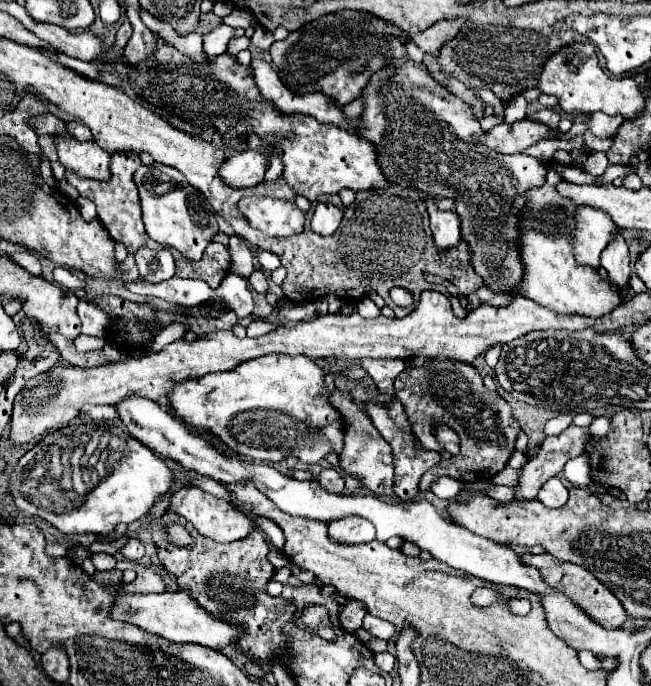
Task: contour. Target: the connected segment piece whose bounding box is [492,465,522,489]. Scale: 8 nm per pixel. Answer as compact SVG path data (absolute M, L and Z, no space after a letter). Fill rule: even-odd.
M506 465L492 481L494 481L496 485L506 485L506 487L516 489L516 483L518 483L518 479L520 479L520 471L522 471L522 467L520 467L520 469L512 469L512 467Z

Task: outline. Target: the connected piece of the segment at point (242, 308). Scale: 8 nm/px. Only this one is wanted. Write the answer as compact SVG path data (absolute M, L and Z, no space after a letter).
M230 273L218 289L212 289L212 297L222 299L232 311L236 311L238 317L248 317L254 309L248 279L236 273Z

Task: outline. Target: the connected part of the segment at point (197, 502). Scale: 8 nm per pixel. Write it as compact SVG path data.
M190 485L180 487L180 489L170 497L168 511L180 513L186 521L190 521L190 523L198 529L200 535L210 537L210 539L220 541L220 543L230 543L230 541L236 541L236 539L244 539L244 535L248 535L248 531L256 529L254 519L248 517L244 511L236 509L234 505L230 505L230 503L224 501L224 499L212 497L212 495L208 495L206 491L202 491L202 489L198 489L198 487L190 487Z

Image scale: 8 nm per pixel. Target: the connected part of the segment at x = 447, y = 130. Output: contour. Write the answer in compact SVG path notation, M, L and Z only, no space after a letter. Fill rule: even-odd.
M392 39L392 49L388 51L388 57L392 59L388 65L398 67L398 73L390 77L388 73L380 71L370 77L370 83L362 91L366 97L366 109L362 113L362 131L360 135L372 141L378 149L378 163L388 175L388 179L396 185L414 185L418 191L426 195L434 195L442 199L442 195L456 197L456 213L462 223L462 237L468 241L472 249L472 263L478 275L484 277L484 283L500 293L514 293L512 285L516 285L522 277L522 265L518 255L518 219L516 209L522 207L526 199L528 187L538 187L544 183L546 167L526 155L502 155L496 151L490 151L486 147L480 147L476 143L476 135L482 133L478 119L472 115L472 109L452 95L448 89L444 89L440 83L436 83L426 67L422 63L406 61L404 43L400 39Z

